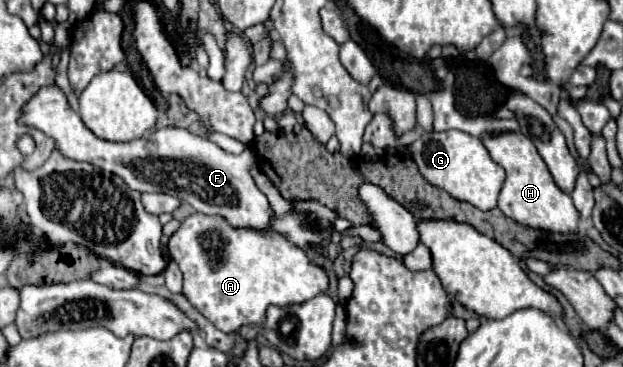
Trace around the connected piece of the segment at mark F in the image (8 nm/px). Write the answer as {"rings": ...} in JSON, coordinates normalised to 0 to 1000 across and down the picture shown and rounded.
{"rings":[[[67,237],[39,292],[32,335],[58,346],[83,373],[100,422],[186,471],[218,520],[279,531],[321,580],[360,591],[372,619],[404,619],[411,629],[437,619],[440,569],[401,477],[401,460],[411,450],[408,406],[401,395],[395,395],[392,417],[372,422],[337,379],[318,373],[289,346],[250,351],[205,390],[167,384],[132,335],[122,302],[112,297],[106,259],[93,237]]]}

